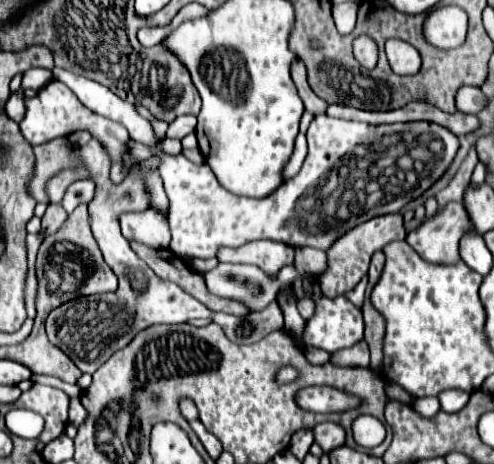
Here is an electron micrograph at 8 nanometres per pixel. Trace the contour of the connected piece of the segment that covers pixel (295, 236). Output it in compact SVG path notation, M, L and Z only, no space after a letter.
M317 113L307 131L309 155L303 169L293 179L285 181L277 193L265 199L249 199L231 195L223 189L209 169L209 165L195 165L185 155L163 155L161 157L161 179L169 199L169 227L171 245L169 249L177 257L193 255L201 259L211 259L221 247L241 247L249 241L271 239L293 247L315 247L329 249L329 245L339 239L351 227L369 221L371 217L399 213L407 203L421 197L435 181L439 181L451 167L457 151L459 139L441 125L415 121L397 125L369 125L359 121L333 119L327 113Z

